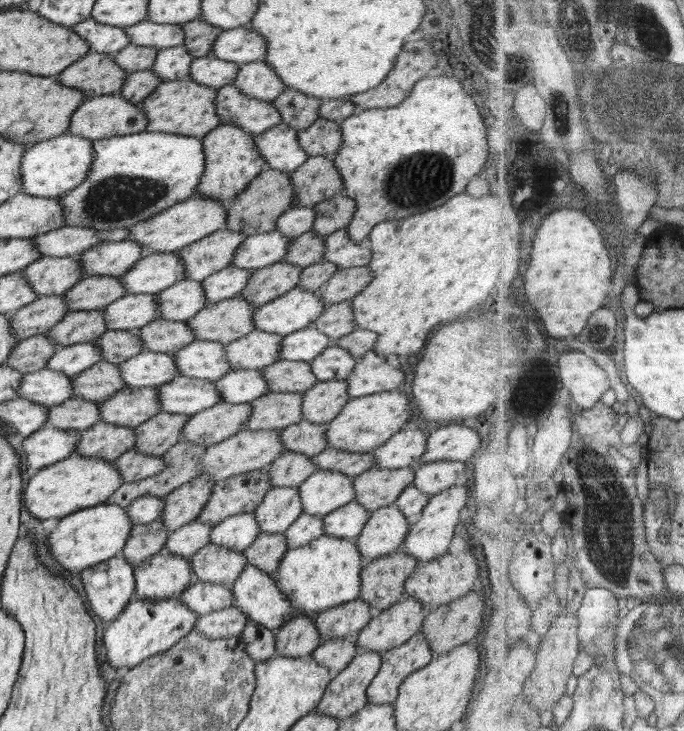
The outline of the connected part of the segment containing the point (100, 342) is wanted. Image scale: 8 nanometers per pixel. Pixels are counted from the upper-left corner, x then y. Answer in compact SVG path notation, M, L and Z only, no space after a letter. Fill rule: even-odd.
M107 330L94 340L94 343L101 350L102 360L112 364L120 364L131 356L144 351L142 341L137 336L138 333L138 330Z

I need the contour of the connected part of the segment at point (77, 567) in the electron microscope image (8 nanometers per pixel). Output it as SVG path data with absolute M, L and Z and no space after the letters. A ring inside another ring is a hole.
M104 502L61 517L57 526L48 533L45 542L53 560L56 560L64 570L78 573L118 556L133 526L126 507Z

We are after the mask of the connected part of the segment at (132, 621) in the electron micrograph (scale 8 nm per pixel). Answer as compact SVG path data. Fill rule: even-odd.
M176 596L164 600L134 598L126 605L122 614L104 628L102 642L106 650L106 660L115 669L135 668L144 660L172 648L181 638L194 630L197 618L197 614L188 610L188 606L180 602Z

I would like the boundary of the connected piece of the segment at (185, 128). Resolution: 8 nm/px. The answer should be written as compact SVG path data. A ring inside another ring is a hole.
M191 78L160 83L138 104L139 108L145 112L147 118L147 127L145 130L150 132L184 134L196 138L206 136L213 128L221 124L219 116L216 114L216 93L216 88L198 84Z

